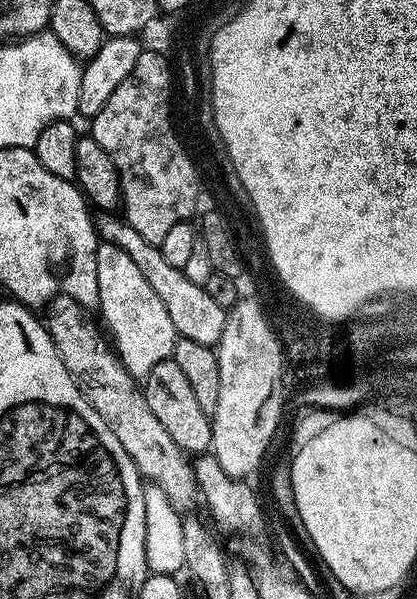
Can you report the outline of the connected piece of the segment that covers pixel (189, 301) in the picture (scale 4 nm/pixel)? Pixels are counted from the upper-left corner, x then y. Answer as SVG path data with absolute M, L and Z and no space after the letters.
M96 215L95 230L102 243L117 246L121 250L125 250L125 254L129 254L129 258L133 258L137 270L141 270L141 274L145 274L145 282L149 282L149 286L153 286L153 294L157 294L157 298L161 298L165 310L169 313L169 319L173 321L176 333L182 339L212 346L218 345L221 334L225 330L228 309L217 306L217 302L213 302L213 298L209 298L203 285L191 282L183 269L169 266L169 262L165 262L165 254L161 254L159 245L145 242L145 238L141 238L141 234L137 234L137 230L133 230L133 226L129 226L129 222L118 215Z

